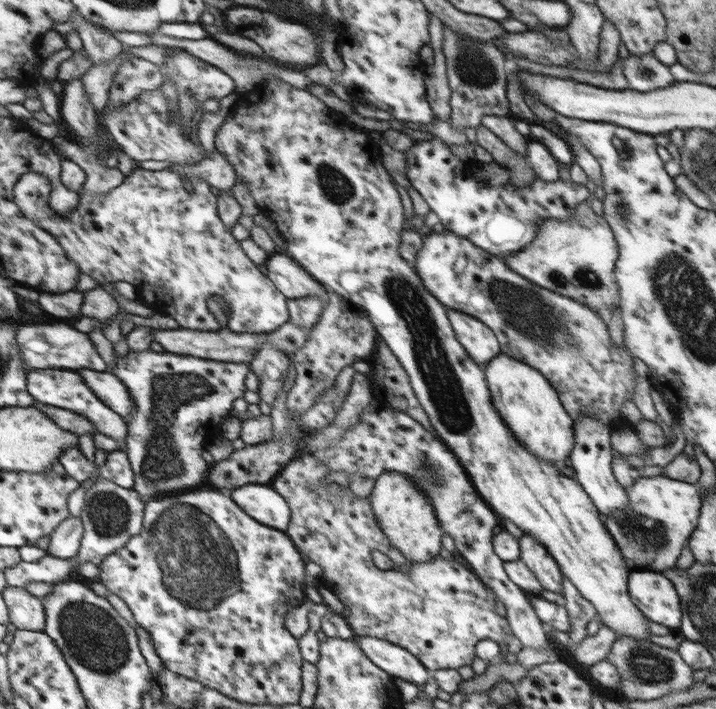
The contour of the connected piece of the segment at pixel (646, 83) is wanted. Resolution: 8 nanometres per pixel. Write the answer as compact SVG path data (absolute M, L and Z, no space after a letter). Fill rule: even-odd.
M653 52L641 55L630 53L622 60L622 72L628 82L628 89L648 92L668 88L676 81L670 67L662 64Z

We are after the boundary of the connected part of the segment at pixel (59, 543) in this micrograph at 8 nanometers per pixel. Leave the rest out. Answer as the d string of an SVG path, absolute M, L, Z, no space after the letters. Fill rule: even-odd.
M71 516L51 535L48 554L63 559L78 556L85 532L86 527L82 517Z

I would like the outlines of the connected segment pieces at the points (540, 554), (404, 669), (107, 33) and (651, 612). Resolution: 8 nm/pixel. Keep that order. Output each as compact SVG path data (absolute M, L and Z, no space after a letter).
M525 533L519 539L519 547L521 550L519 558L534 573L542 589L561 595L564 574L552 553L533 536Z
M358 636L357 641L362 652L374 664L381 666L390 676L395 676L399 682L426 684L432 675L417 656L401 645L373 636Z
M78 8L71 22L78 28L85 42L85 49L95 65L112 62L124 51L126 45L114 36L114 31L112 33L112 30L105 25L94 24Z
M648 569L634 570L629 575L629 593L637 607L654 622L678 631L683 610L676 586L662 574Z

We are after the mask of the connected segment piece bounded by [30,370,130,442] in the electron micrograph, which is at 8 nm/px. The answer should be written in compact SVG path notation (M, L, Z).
M34 370L30 374L30 392L40 402L60 406L60 408L70 408L70 410L88 417L97 426L100 433L107 434L120 442L130 439L129 421L121 413L110 408L106 401L94 393L94 390L84 380L84 376L78 372L72 372L72 370Z

